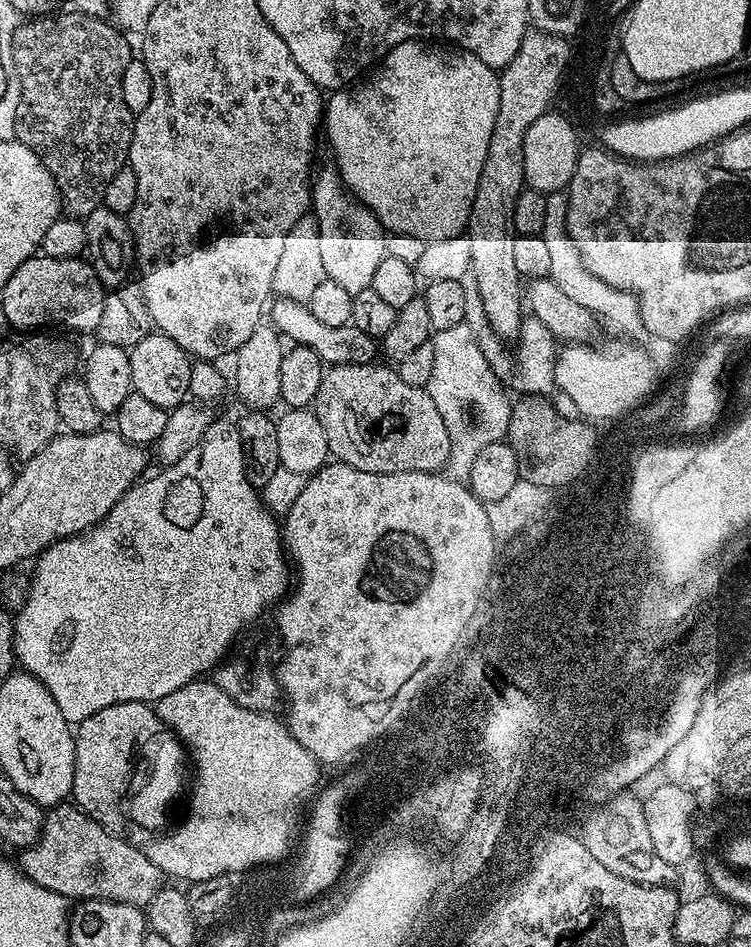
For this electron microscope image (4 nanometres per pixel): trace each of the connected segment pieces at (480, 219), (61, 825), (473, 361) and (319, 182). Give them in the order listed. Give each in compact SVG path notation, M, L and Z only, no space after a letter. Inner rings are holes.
M532 35L524 41L520 56L514 54L512 61L499 73L498 118L490 134L486 162L482 166L482 174L478 178L478 190L474 194L474 202L468 215L466 235L471 247L470 272L473 277L476 275L474 283L481 295L482 306L485 307L489 325L498 337L508 342L513 341L520 334L520 327L526 317L526 308L522 303L522 277L518 274L518 266L514 266L514 242L518 235L514 226L514 206L518 202L520 193L526 188L522 146L526 142L526 130L534 126L534 122L543 112L553 107L552 99L557 99L560 83L556 78L560 74L560 68L563 68L566 56L567 49L564 44L549 40L547 36Z
M72 802L55 805L45 815L40 837L19 856L21 872L38 886L46 886L72 902L113 900L143 909L162 887L162 873L143 847L106 831Z
M468 323L436 332L430 343L434 346L434 374L430 374L427 391L437 403L449 430L447 471L464 482L470 474L470 466L474 466L476 450L487 444L501 443L507 437L514 404L512 400L508 401L503 388L505 385L491 369L480 341ZM468 408L476 408L476 424L472 424Z
M328 166L315 173L311 181L312 203L311 211L318 224L321 237L319 253L322 254L322 270L327 279L338 282L345 290L352 293L361 292L372 287L374 273L378 271L381 244L380 232L385 229L380 220L369 208L357 202L352 193L344 186L340 173L335 167Z

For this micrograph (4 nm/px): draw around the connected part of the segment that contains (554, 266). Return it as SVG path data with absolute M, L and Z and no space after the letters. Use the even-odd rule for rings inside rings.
M552 192L547 195L546 217L541 232L543 240L550 251L551 279L556 286L561 287L566 298L573 299L578 306L590 310L593 315L608 320L624 332L640 332L640 303L628 292L618 290L609 283L595 278L584 266L580 255L571 239L568 237L568 200L565 193Z

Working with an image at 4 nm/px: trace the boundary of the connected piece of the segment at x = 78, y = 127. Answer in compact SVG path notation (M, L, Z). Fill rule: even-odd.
M75 10L67 11L25 19L12 36L11 67L20 85L16 139L34 150L46 170L50 170L60 191L63 211L73 218L84 218L103 205L106 182L128 162L134 114L122 99L122 74L133 60L134 52L128 45L129 37L115 23Z

